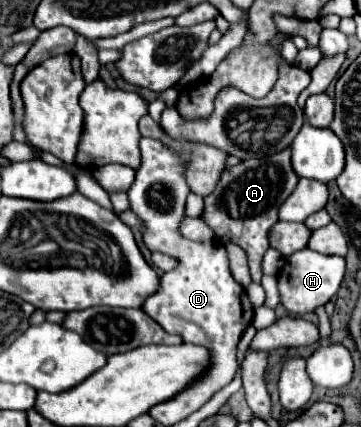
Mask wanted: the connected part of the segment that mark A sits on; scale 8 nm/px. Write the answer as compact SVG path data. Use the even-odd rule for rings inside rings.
M285 148L273 156L243 160L241 164L227 168L221 174L215 192L205 198L203 222L215 230L217 240L231 240L247 252L253 282L261 282L261 256L269 250L269 230L279 222L277 212L287 196L291 196L297 182L299 176L293 172L291 152Z

